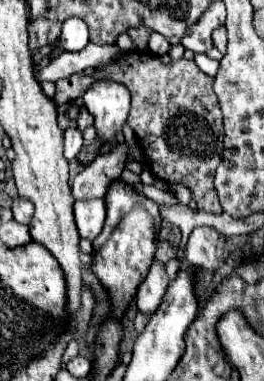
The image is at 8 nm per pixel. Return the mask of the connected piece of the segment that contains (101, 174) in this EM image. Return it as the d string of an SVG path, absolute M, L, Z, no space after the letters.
M117 145L113 151L99 155L93 163L89 163L71 185L71 195L77 201L81 199L95 199L105 197L107 189L113 181L119 179L123 167L127 163L127 145Z

